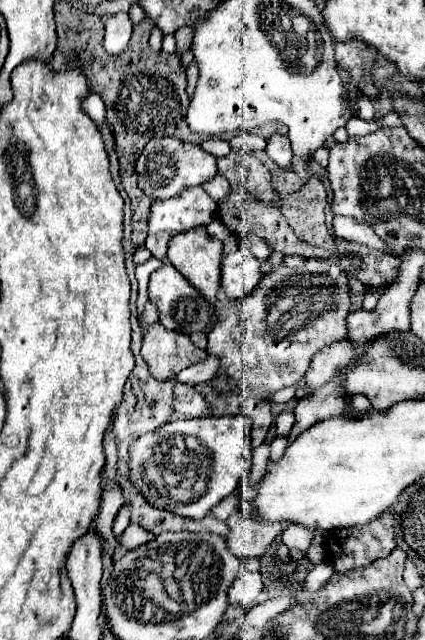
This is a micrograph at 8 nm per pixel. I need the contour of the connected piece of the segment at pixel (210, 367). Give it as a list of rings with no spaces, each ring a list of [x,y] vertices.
[[[209,355],[205,361],[201,361],[201,363],[193,365],[193,367],[183,369],[175,377],[175,381],[177,383],[189,383],[189,385],[203,385],[203,383],[207,383],[217,373],[217,365],[219,365],[219,359]]]

